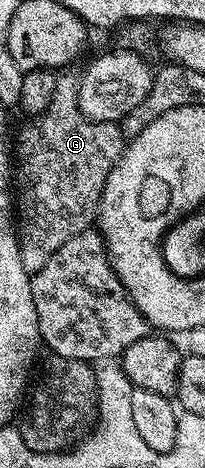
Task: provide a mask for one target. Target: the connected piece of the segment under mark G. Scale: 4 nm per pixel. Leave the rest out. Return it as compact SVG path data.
M59 76L52 103L43 113L37 114L22 130L16 133L16 232L20 247L20 263L33 275L52 259L52 255L72 235L91 228L98 215L98 204L104 183L112 167L122 157L124 138L122 130L112 121L90 121L78 106L76 81L72 76Z

